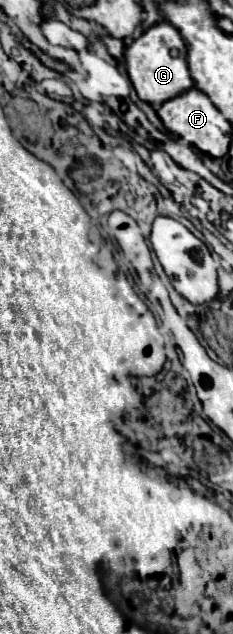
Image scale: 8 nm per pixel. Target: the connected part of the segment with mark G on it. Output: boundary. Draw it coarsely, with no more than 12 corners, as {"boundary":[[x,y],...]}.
{"boundary":[[168,21],[126,49],[128,75],[156,105],[194,87]]}

